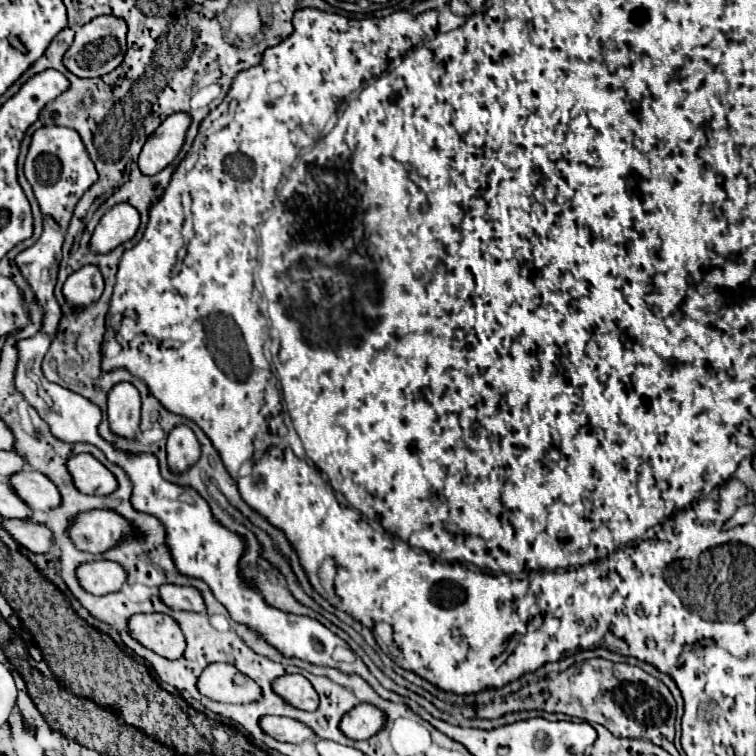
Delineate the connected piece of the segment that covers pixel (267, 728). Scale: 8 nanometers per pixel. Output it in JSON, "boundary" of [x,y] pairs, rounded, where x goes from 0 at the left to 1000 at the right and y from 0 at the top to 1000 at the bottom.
{"boundary":[[[349,947],[344,952],[344,963],[370,981],[399,984],[407,979],[407,981],[418,984],[418,979],[421,979],[421,974],[413,974],[413,963],[407,963],[405,958],[397,958],[397,952],[386,952],[386,950]]]}

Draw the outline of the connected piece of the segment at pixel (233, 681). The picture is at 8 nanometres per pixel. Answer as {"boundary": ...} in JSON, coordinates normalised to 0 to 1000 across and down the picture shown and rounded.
{"boundary":[[[278,878],[265,899],[262,913],[288,929],[307,929],[307,931],[328,931],[344,926],[347,915],[344,907],[323,894],[312,881],[307,878]]]}

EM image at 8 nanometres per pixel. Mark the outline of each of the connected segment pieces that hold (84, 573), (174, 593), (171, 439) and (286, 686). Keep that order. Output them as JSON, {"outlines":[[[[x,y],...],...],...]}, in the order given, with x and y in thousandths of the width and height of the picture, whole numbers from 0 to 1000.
{"outlines":[[[[130,741],[130,743],[116,743],[103,751],[103,767],[111,780],[119,786],[146,786],[146,783],[159,783],[161,772],[169,765],[169,757],[159,751],[159,746],[146,743],[146,741]]],[[[212,775],[212,791],[228,807],[251,807],[251,810],[272,810],[272,799],[267,783],[254,775]]],[[[235,561],[233,566],[228,566],[228,571],[222,574],[220,595],[222,595],[222,614],[233,624],[251,619],[265,606],[262,579],[246,561]]],[[[381,892],[373,894],[368,899],[362,899],[360,905],[362,915],[368,921],[373,921],[381,931],[405,939],[405,942],[415,942],[423,931],[423,923],[418,921],[418,913],[413,910],[410,899],[402,897],[399,892]]]]}

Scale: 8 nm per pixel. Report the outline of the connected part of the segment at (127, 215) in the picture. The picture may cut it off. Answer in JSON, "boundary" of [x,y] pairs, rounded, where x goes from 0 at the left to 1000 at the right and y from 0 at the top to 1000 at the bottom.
{"boundary":[[[153,270],[153,275],[146,275],[132,296],[127,299],[119,325],[124,333],[146,333],[156,323],[172,317],[185,299],[185,280],[175,275],[175,270]]]}

